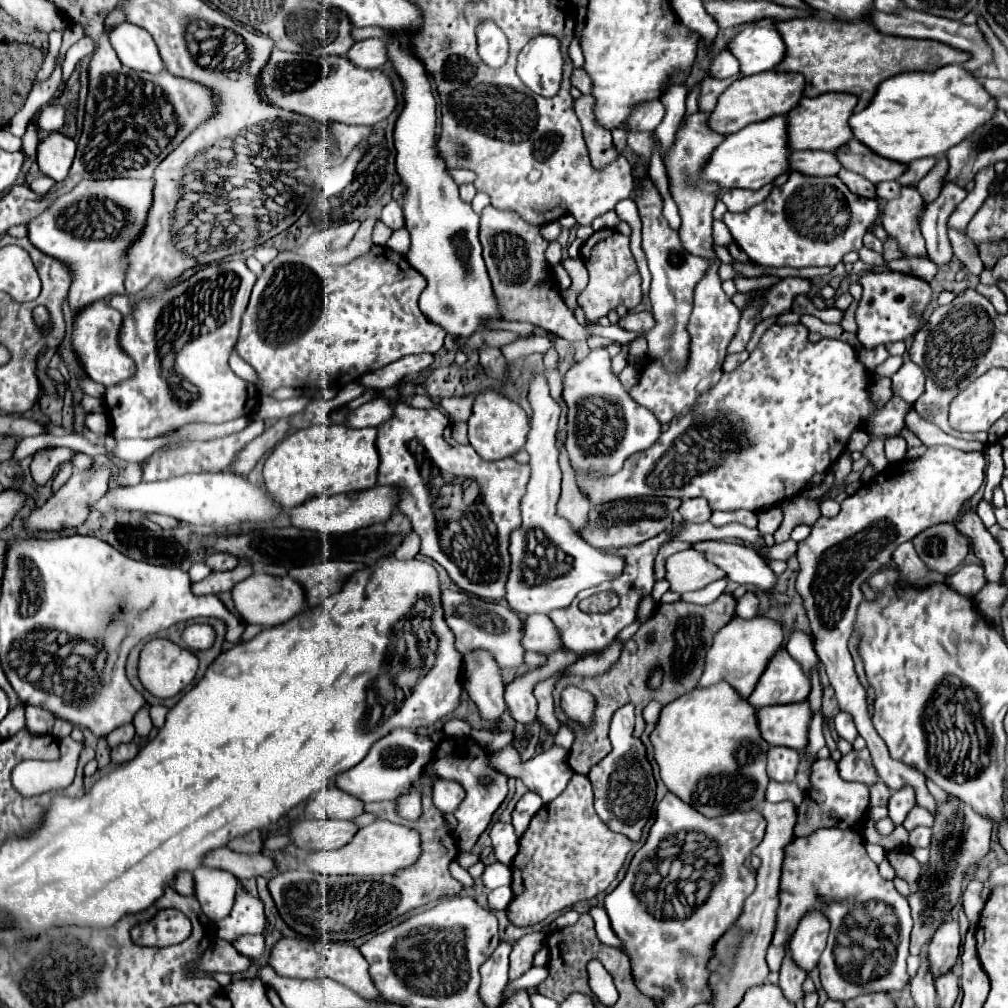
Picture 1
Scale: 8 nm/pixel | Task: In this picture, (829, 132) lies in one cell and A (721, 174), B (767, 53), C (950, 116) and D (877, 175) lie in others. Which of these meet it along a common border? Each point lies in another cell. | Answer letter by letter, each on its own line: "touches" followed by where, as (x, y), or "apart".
A: touches (787, 134)
B: apart
C: touches (849, 126)
D: touches (841, 144)

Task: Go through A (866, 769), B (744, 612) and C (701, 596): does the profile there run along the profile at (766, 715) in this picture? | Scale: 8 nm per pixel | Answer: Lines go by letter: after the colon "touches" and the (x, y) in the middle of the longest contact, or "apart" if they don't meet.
A: apart
B: apart
C: apart

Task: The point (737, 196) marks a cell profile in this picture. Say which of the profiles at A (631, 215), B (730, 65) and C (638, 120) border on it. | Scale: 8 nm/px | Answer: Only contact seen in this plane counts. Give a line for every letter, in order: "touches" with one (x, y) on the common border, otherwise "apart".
A: apart
B: apart
C: apart

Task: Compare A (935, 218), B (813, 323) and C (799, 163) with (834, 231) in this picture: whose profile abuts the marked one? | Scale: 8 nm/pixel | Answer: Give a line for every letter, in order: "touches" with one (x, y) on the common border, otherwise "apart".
A: apart
B: apart
C: touches (811, 176)

